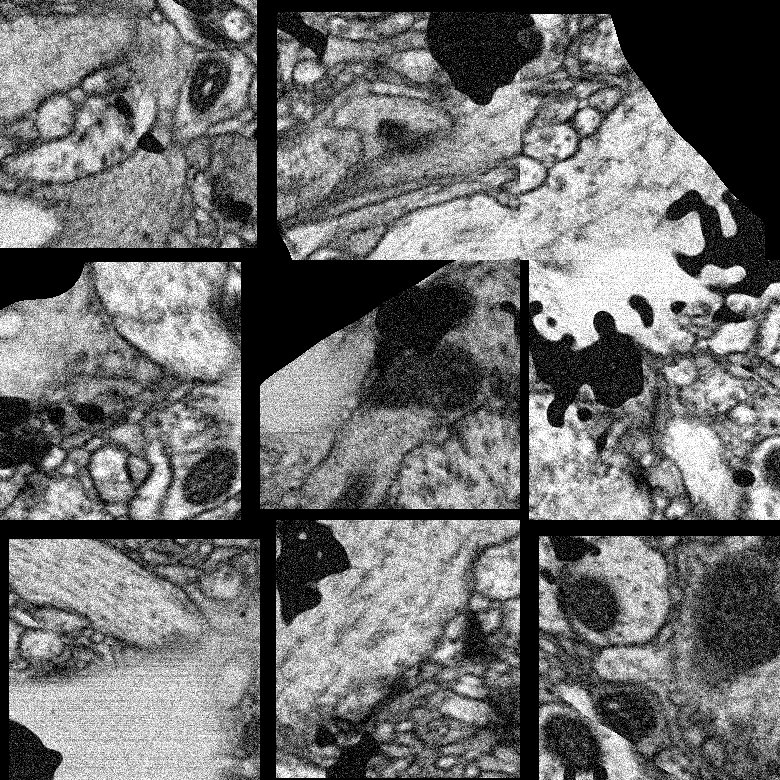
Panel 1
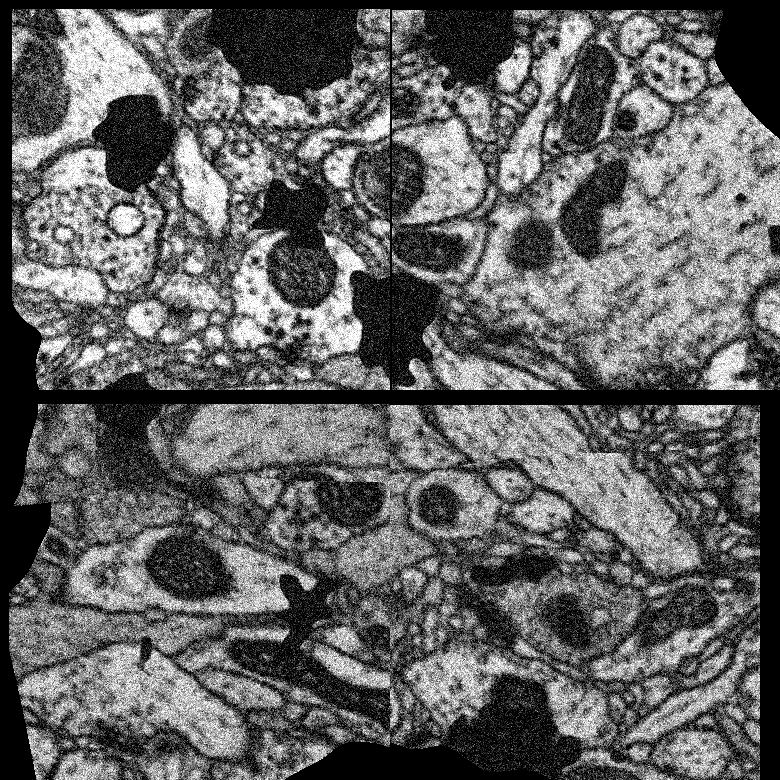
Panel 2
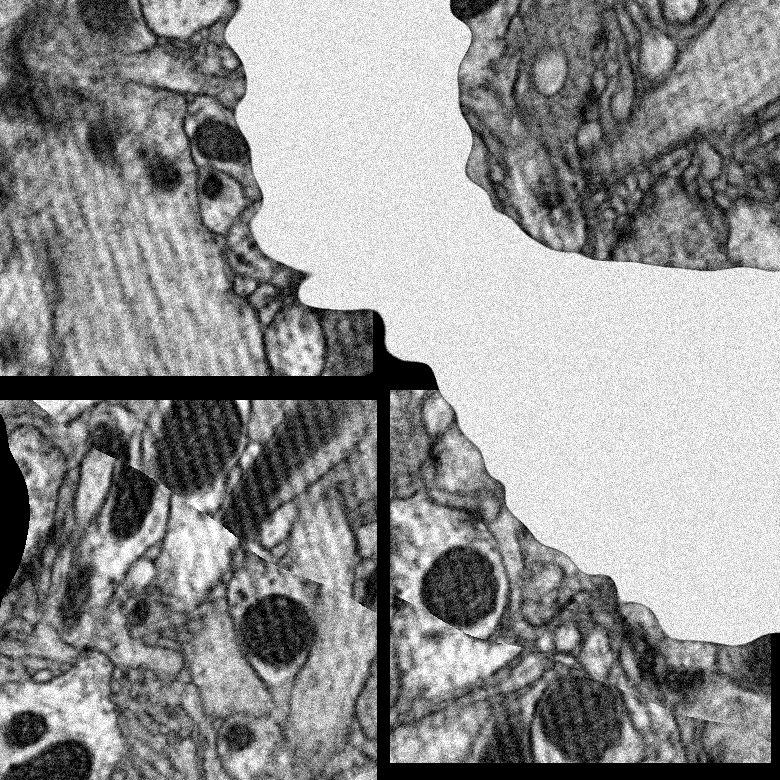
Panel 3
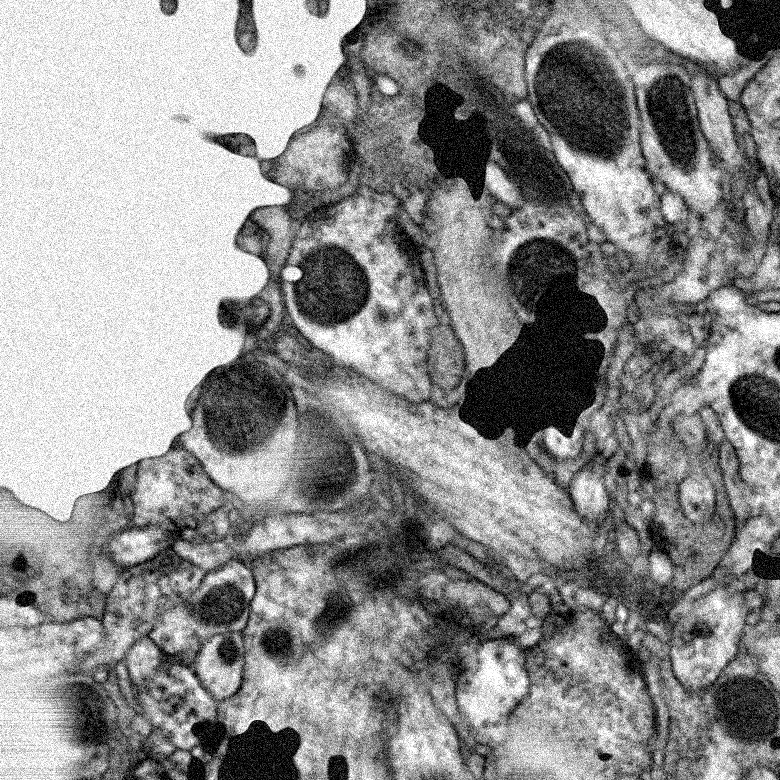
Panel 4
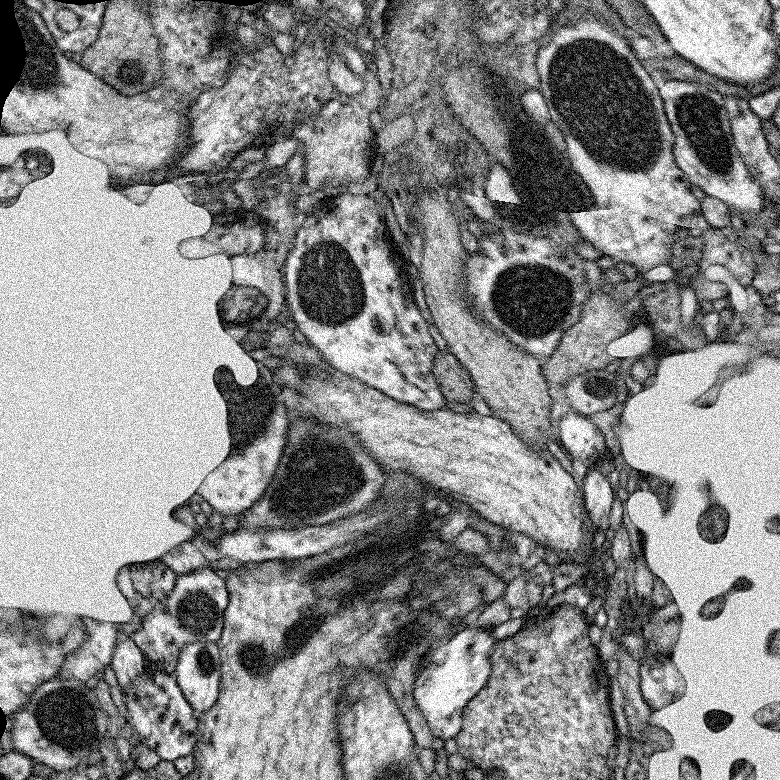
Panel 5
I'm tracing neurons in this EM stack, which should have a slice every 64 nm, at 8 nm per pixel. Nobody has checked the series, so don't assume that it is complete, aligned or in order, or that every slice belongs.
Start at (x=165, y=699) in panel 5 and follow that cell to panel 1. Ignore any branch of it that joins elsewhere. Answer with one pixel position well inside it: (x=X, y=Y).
(x=550, y=144)

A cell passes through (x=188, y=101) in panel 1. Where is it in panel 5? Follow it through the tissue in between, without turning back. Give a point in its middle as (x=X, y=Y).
(x=595, y=391)

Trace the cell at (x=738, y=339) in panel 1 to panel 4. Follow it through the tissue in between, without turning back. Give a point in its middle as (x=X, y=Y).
(x=170, y=485)

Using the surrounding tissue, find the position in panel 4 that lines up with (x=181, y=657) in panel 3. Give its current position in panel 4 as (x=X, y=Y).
(x=636, y=296)

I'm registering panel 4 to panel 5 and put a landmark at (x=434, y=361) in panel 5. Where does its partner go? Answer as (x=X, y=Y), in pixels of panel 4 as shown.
(x=433, y=344)

